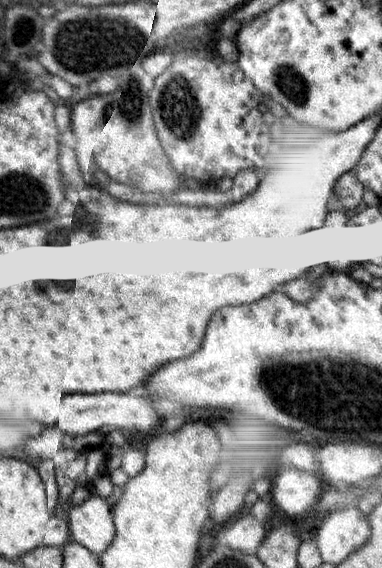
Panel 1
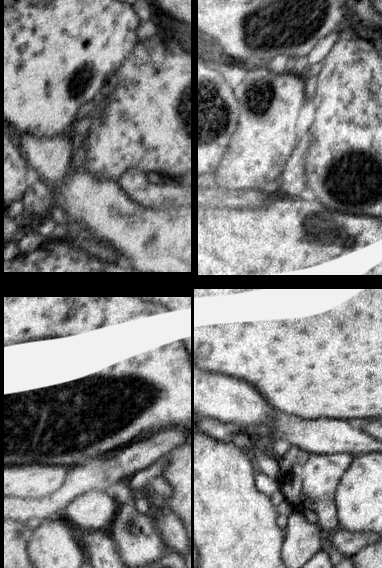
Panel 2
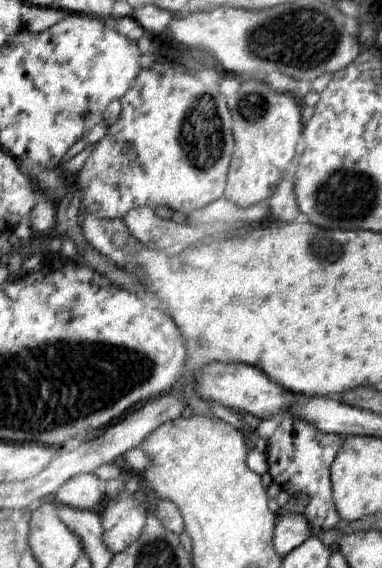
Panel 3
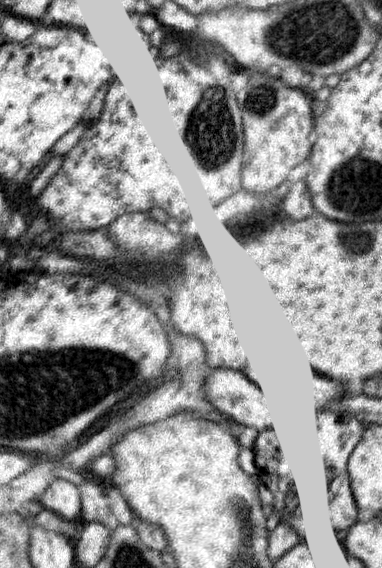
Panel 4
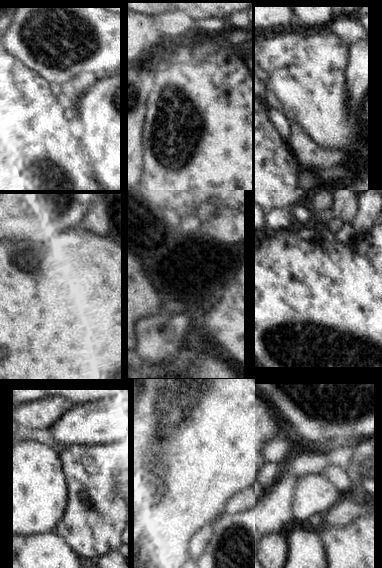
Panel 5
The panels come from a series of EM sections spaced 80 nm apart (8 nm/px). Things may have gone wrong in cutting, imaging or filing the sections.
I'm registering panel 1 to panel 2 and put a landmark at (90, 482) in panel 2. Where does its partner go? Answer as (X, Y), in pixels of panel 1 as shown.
(303, 464)

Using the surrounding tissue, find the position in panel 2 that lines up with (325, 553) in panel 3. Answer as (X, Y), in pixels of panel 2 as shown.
(331, 566)

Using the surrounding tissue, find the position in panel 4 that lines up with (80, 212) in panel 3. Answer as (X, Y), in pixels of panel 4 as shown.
(53, 223)

